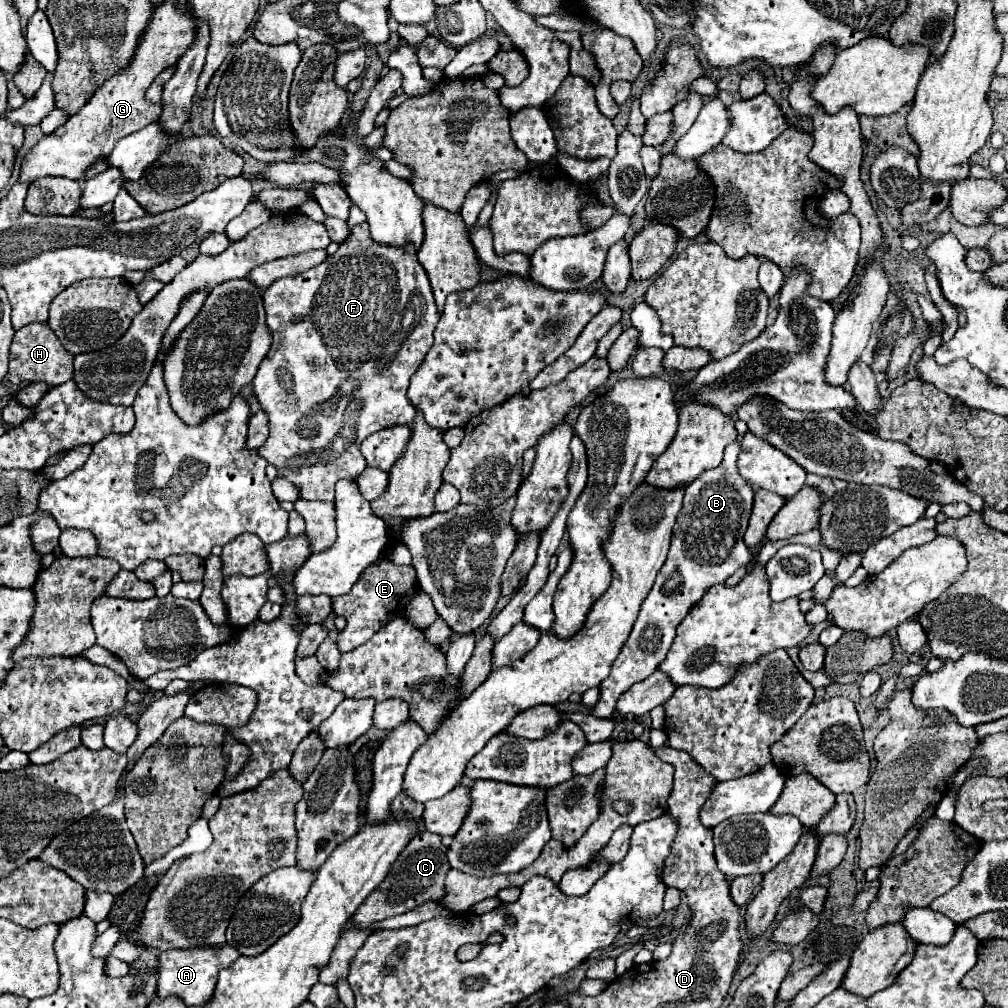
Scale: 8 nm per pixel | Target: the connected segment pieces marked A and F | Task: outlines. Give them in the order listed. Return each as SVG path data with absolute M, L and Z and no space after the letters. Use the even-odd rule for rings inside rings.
M232 946L220 948L188 948L188 950L166 950L160 952L160 980L158 980L158 998L176 996L186 1006L204 1006L216 988L216 978L222 968L228 968L236 958L238 950Z
M360 224L352 230L350 238L336 250L334 256L328 256L320 266L306 270L302 274L290 276L290 278L280 278L276 280L264 294L264 310L266 310L266 326L272 334L272 348L268 352L268 356L262 360L258 374L252 380L252 390L262 406L262 410L268 416L268 440L264 442L264 446L258 448L258 456L266 458L268 464L272 464L278 470L278 476L288 480L290 484L294 484L300 492L300 498L304 500L322 500L322 502L334 502L334 484L342 478L350 478L354 480L364 468L366 468L366 460L360 454L360 444L366 436L390 428L390 426L398 426L398 424L412 424L416 410L412 408L410 400L406 398L406 390L410 384L412 374L416 372L416 368L420 366L420 362L424 360L426 352L432 346L432 334L434 328L440 320L440 312L436 308L434 296L432 296L432 288L422 264L416 258L414 248L404 246L404 248L392 248L392 246L380 246L370 238L368 232L368 224Z

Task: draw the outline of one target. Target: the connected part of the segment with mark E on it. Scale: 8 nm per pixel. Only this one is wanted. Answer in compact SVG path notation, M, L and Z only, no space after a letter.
M380 560L372 566L368 566L364 570L364 574L360 576L360 580L354 584L352 592L348 592L346 596L336 596L332 598L332 608L338 616L346 618L346 628L338 634L336 642L340 652L348 652L358 648L360 644L364 644L366 640L372 638L372 634L376 634L382 624L398 618L402 614L402 610L406 608L408 600L416 594L416 574L412 566L396 566L388 560Z

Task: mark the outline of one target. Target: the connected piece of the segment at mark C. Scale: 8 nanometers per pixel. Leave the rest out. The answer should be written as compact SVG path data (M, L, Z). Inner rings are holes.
M420 832L414 836L404 852L400 852L396 864L388 870L388 876L380 882L380 886L360 904L358 912L350 918L350 926L354 928L370 928L374 922L386 920L390 916L404 914L408 910L414 910L416 906L428 902L428 900L440 900L444 896L444 880L450 870L450 864L446 860L446 846L442 844L442 838L432 832Z

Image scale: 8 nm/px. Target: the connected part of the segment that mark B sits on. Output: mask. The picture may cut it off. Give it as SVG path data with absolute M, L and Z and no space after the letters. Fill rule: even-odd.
M738 442L728 444L726 450L724 450L722 464L718 468L714 468L714 470L706 470L692 484L686 486L686 490L684 490L684 506L682 506L682 512L678 514L678 520L674 524L668 558L666 558L664 566L658 572L656 584L652 586L650 594L646 596L646 600L644 600L644 604L640 608L640 614L638 614L638 620L636 620L636 624L634 624L634 628L630 632L630 638L626 640L618 660L612 664L610 676L600 684L598 704L590 710L592 716L596 716L596 718L612 718L614 706L616 706L616 700L620 698L620 694L624 694L630 686L634 686L636 682L640 682L646 676L650 676L658 668L658 664L666 658L666 654L668 654L668 650L672 646L672 640L676 636L678 624L688 614L688 610L696 604L696 600L700 600L702 594L710 586L726 582L740 566L746 566L752 560L752 552L744 544L742 536L744 536L744 532L748 528L754 492L752 492L750 484L744 482L744 478L738 474L738 466L736 466L738 454L740 454L740 444Z

